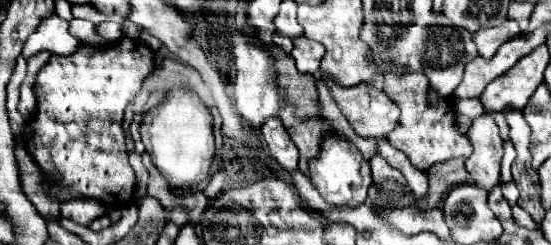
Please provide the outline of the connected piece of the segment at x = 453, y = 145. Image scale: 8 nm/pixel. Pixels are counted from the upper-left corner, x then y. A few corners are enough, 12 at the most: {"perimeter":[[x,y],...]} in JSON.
{"perimeter":[[387,70],[383,92],[401,110],[385,140],[417,170],[457,156],[471,140],[451,100],[429,106],[421,72]]}

